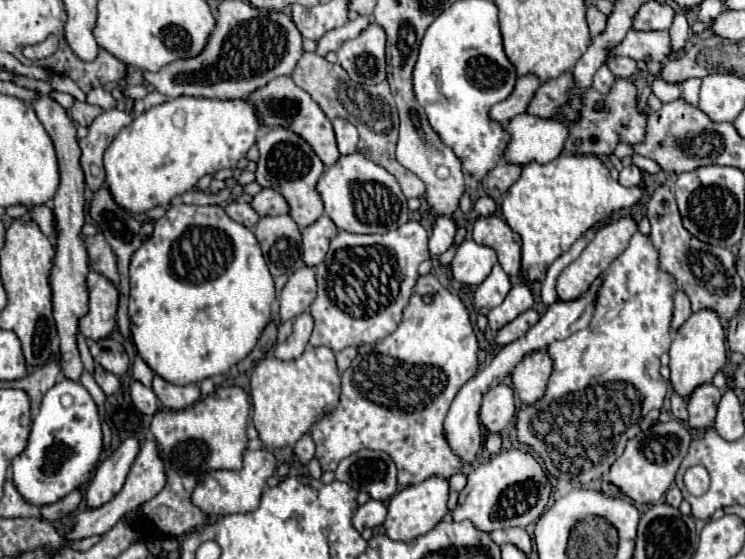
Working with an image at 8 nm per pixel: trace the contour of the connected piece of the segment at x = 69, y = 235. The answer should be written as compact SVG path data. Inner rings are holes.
M38 96L34 102L30 102L36 116L44 124L46 132L50 134L58 164L60 164L60 186L54 196L54 218L60 230L60 236L56 240L56 258L54 268L50 274L50 286L52 286L52 302L54 302L54 320L60 336L60 366L66 378L80 380L82 374L82 360L76 348L76 332L78 332L78 318L88 312L88 290L86 290L86 272L88 272L88 258L86 248L82 242L82 224L84 224L84 174L80 166L80 146L76 138L76 126L66 114L66 110L50 96Z

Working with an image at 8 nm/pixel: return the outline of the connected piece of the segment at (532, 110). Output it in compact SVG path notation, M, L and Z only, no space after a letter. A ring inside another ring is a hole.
M572 72L562 74L556 80L548 80L544 82L532 104L528 106L528 114L538 116L538 118L560 118L562 120L562 106L570 100L570 90L574 84L574 76Z

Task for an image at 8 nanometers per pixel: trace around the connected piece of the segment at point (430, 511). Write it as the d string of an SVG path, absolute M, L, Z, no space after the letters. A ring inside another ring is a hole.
M432 474L430 478L426 478L420 484L412 484L400 492L396 492L390 498L388 504L388 518L386 518L386 534L392 540L414 540L416 536L422 536L426 532L430 532L446 514L448 514L448 494L450 494L450 486L448 480Z

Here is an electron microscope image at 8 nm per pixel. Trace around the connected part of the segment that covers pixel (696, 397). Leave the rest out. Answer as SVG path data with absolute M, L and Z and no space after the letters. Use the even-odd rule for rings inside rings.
M710 382L694 388L688 398L688 424L692 428L708 428L716 418L716 408L722 398L722 392Z

